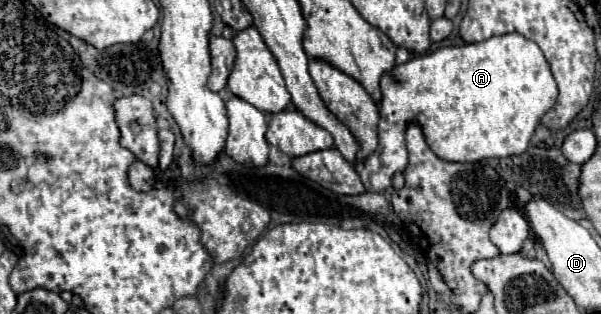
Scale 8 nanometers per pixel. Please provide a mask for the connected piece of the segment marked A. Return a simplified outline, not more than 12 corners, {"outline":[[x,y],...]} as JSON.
{"outline":[[519,33],[409,59],[381,77],[385,191],[417,123],[451,163],[511,157],[557,99]]}

